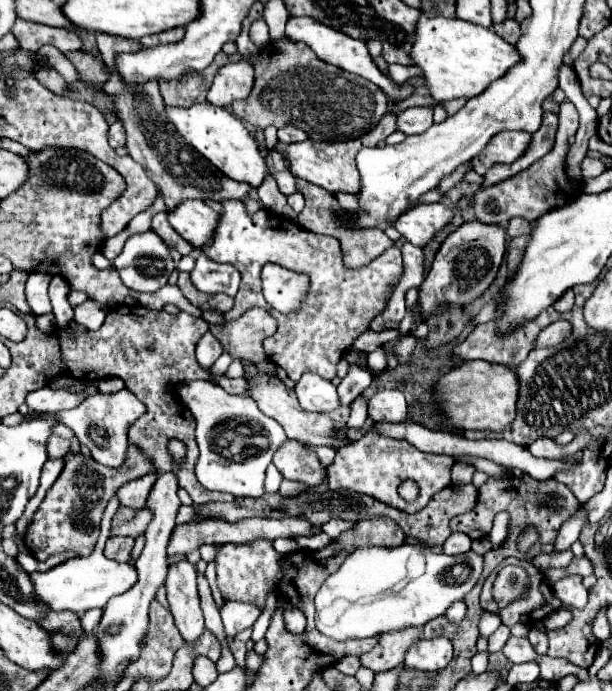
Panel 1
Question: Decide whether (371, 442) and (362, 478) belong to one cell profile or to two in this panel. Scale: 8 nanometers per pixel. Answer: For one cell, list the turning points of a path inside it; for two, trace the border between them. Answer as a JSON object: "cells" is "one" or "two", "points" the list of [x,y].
{"cells":"one","points":[[374,460]]}

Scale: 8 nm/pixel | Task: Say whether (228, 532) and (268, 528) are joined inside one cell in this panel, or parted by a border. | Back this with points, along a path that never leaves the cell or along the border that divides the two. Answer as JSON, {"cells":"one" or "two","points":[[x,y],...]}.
{"cells":"one","points":[[248,531]]}

